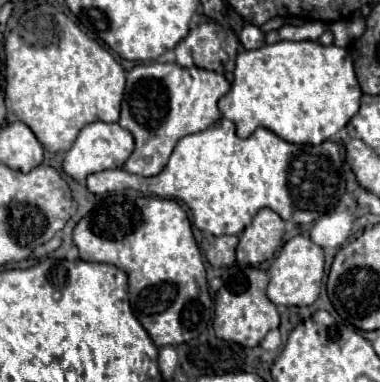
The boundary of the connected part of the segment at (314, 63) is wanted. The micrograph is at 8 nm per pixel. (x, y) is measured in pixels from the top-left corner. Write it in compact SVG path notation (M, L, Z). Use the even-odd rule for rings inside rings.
M277 41L255 51L241 51L233 75L231 91L219 99L219 111L235 123L239 137L249 137L257 127L265 127L289 143L319 145L335 137L349 123L359 111L359 99L363 95L349 51L337 45L321 45L319 41Z

